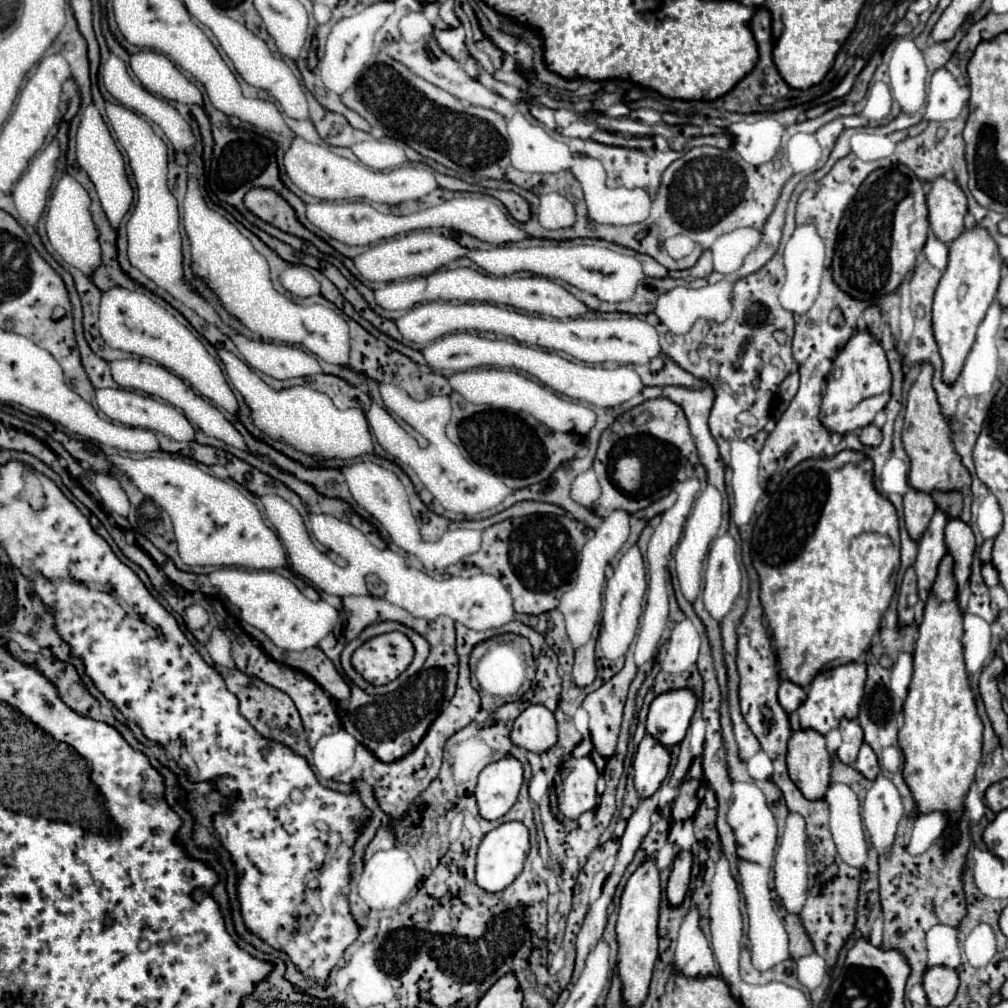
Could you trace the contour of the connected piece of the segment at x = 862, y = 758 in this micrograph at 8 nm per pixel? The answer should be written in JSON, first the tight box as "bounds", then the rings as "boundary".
{"bounds":[854,743,880,779],"boundary":[[[864,743],[864,745],[860,747],[858,759],[854,761],[854,769],[860,771],[866,779],[874,779],[874,777],[880,773],[878,757],[876,757],[876,753],[872,751],[872,747],[870,747],[868,743]]]}

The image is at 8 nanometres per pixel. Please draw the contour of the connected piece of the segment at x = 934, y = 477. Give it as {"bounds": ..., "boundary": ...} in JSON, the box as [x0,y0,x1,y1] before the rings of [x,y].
{"bounds":[902,363,972,523],"boundary":[[[922,363],[920,375],[910,387],[908,403],[906,403],[906,415],[904,415],[904,431],[902,431],[902,443],[910,457],[910,485],[918,491],[934,491],[934,489],[956,489],[964,495],[964,509],[962,509],[962,521],[970,523],[970,505],[972,505],[972,475],[962,465],[960,455],[954,449],[952,443],[952,429],[950,419],[942,413],[936,391],[932,387],[932,375],[934,367],[932,363]]]}

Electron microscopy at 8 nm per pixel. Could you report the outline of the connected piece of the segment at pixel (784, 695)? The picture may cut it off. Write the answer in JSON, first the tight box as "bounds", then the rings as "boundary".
{"bounds":[778,679,806,713],"boundary":[[[782,679],[780,689],[778,689],[778,699],[780,699],[780,705],[784,707],[784,711],[792,713],[800,707],[802,699],[806,699],[806,691],[804,691],[804,687],[800,687],[788,679]]]}

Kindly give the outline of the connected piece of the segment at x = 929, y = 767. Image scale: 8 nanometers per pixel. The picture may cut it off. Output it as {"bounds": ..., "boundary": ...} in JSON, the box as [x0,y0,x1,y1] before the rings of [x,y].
{"bounds":[898,553,982,821],"boundary":[[[946,553],[938,565],[938,577],[928,595],[924,617],[918,629],[920,637],[914,647],[914,675],[908,697],[904,701],[904,725],[898,733],[898,741],[906,759],[904,779],[916,799],[920,813],[946,811],[954,821],[964,809],[964,797],[974,781],[976,767],[981,763],[982,721],[976,713],[976,703],[962,655],[962,611],[958,605],[958,585],[954,579],[954,557],[950,553]]]}

